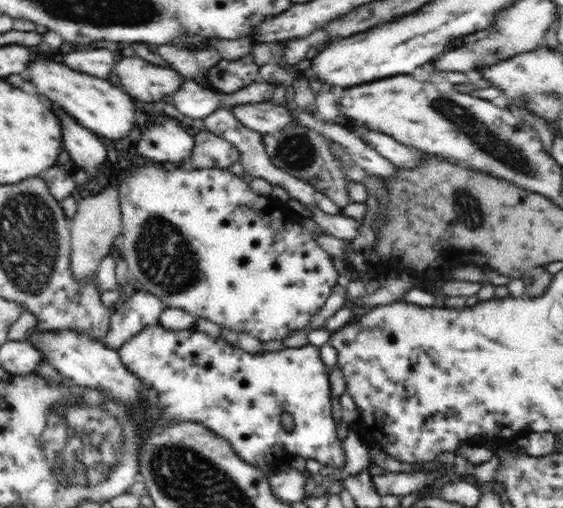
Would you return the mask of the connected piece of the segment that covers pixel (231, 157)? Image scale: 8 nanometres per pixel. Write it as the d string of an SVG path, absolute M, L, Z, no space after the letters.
M200 131L194 135L194 147L190 158L191 169L226 169L239 162L239 151L228 140L211 131Z

